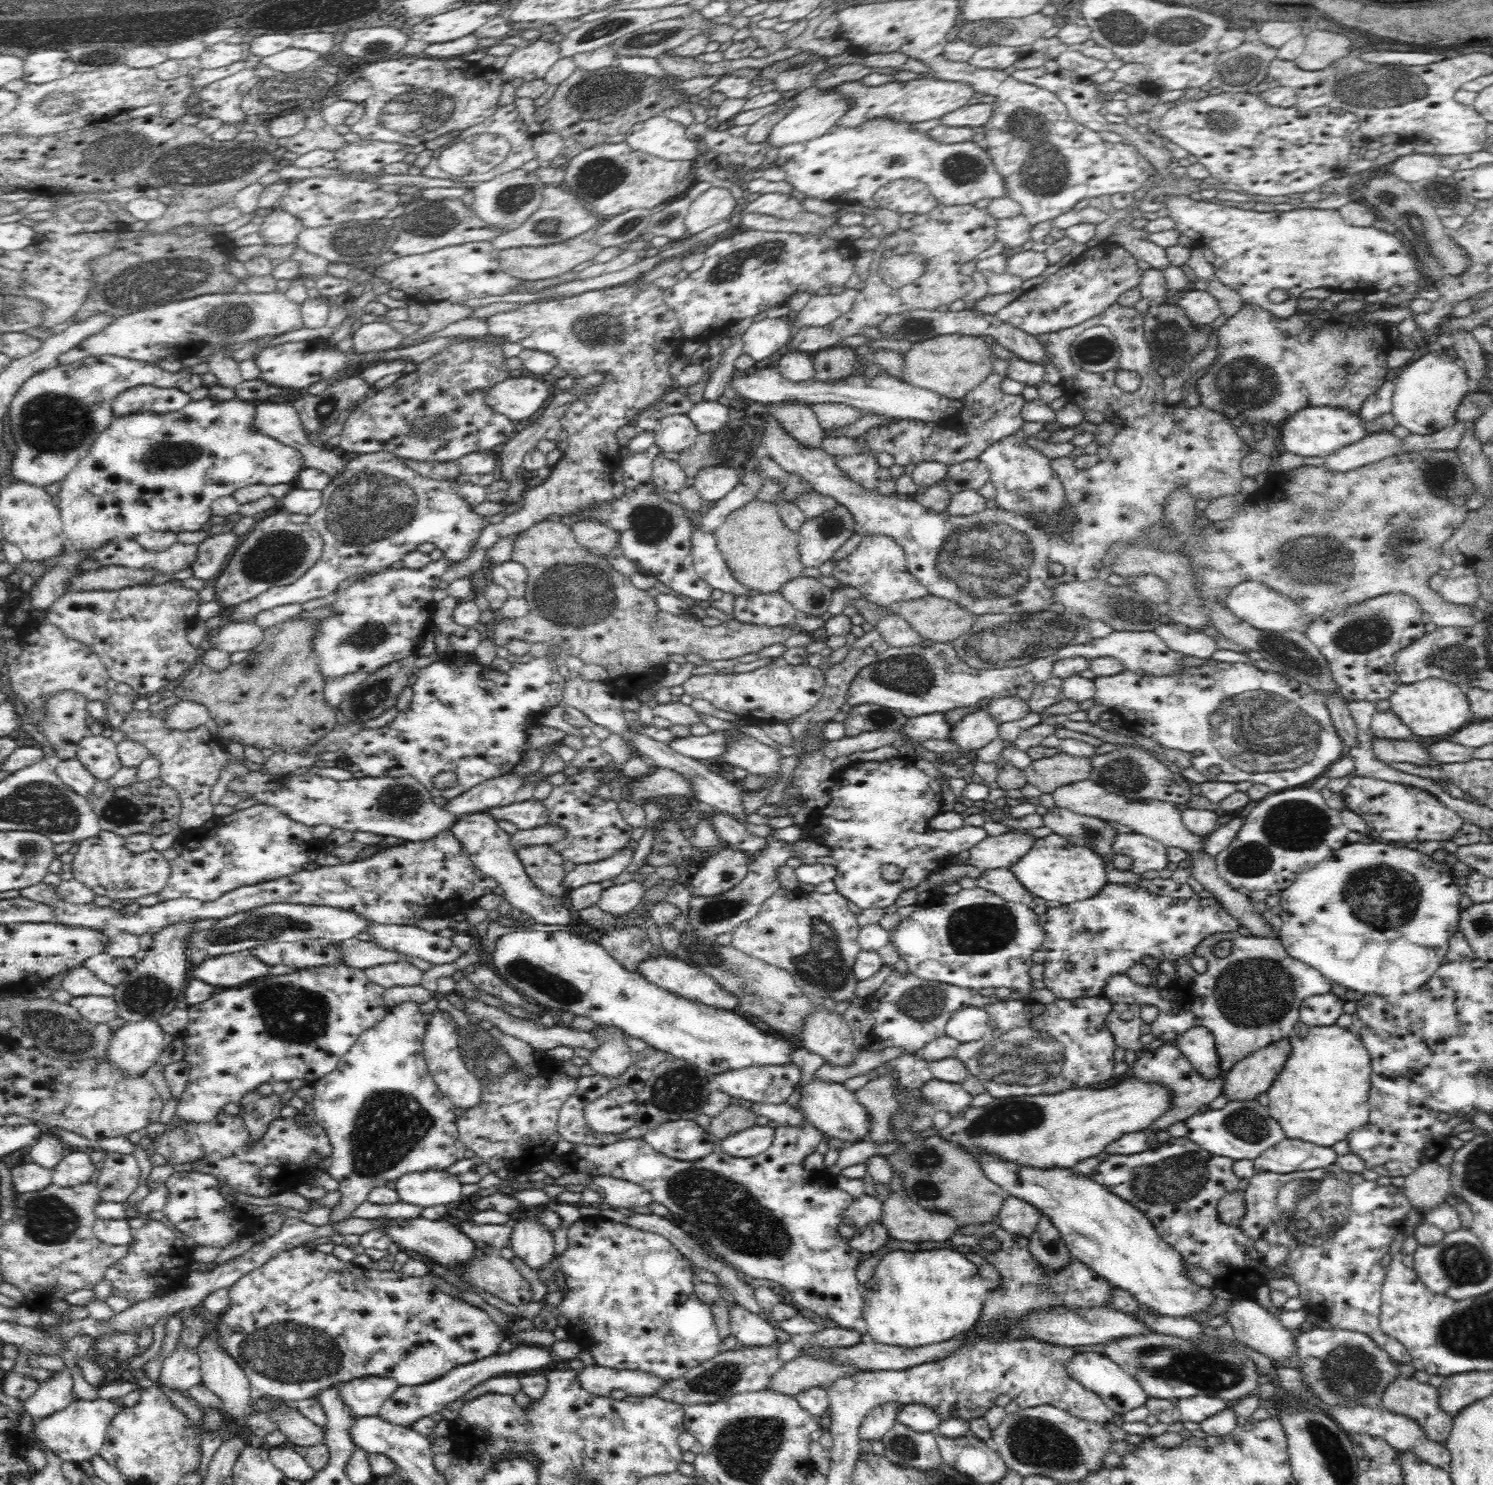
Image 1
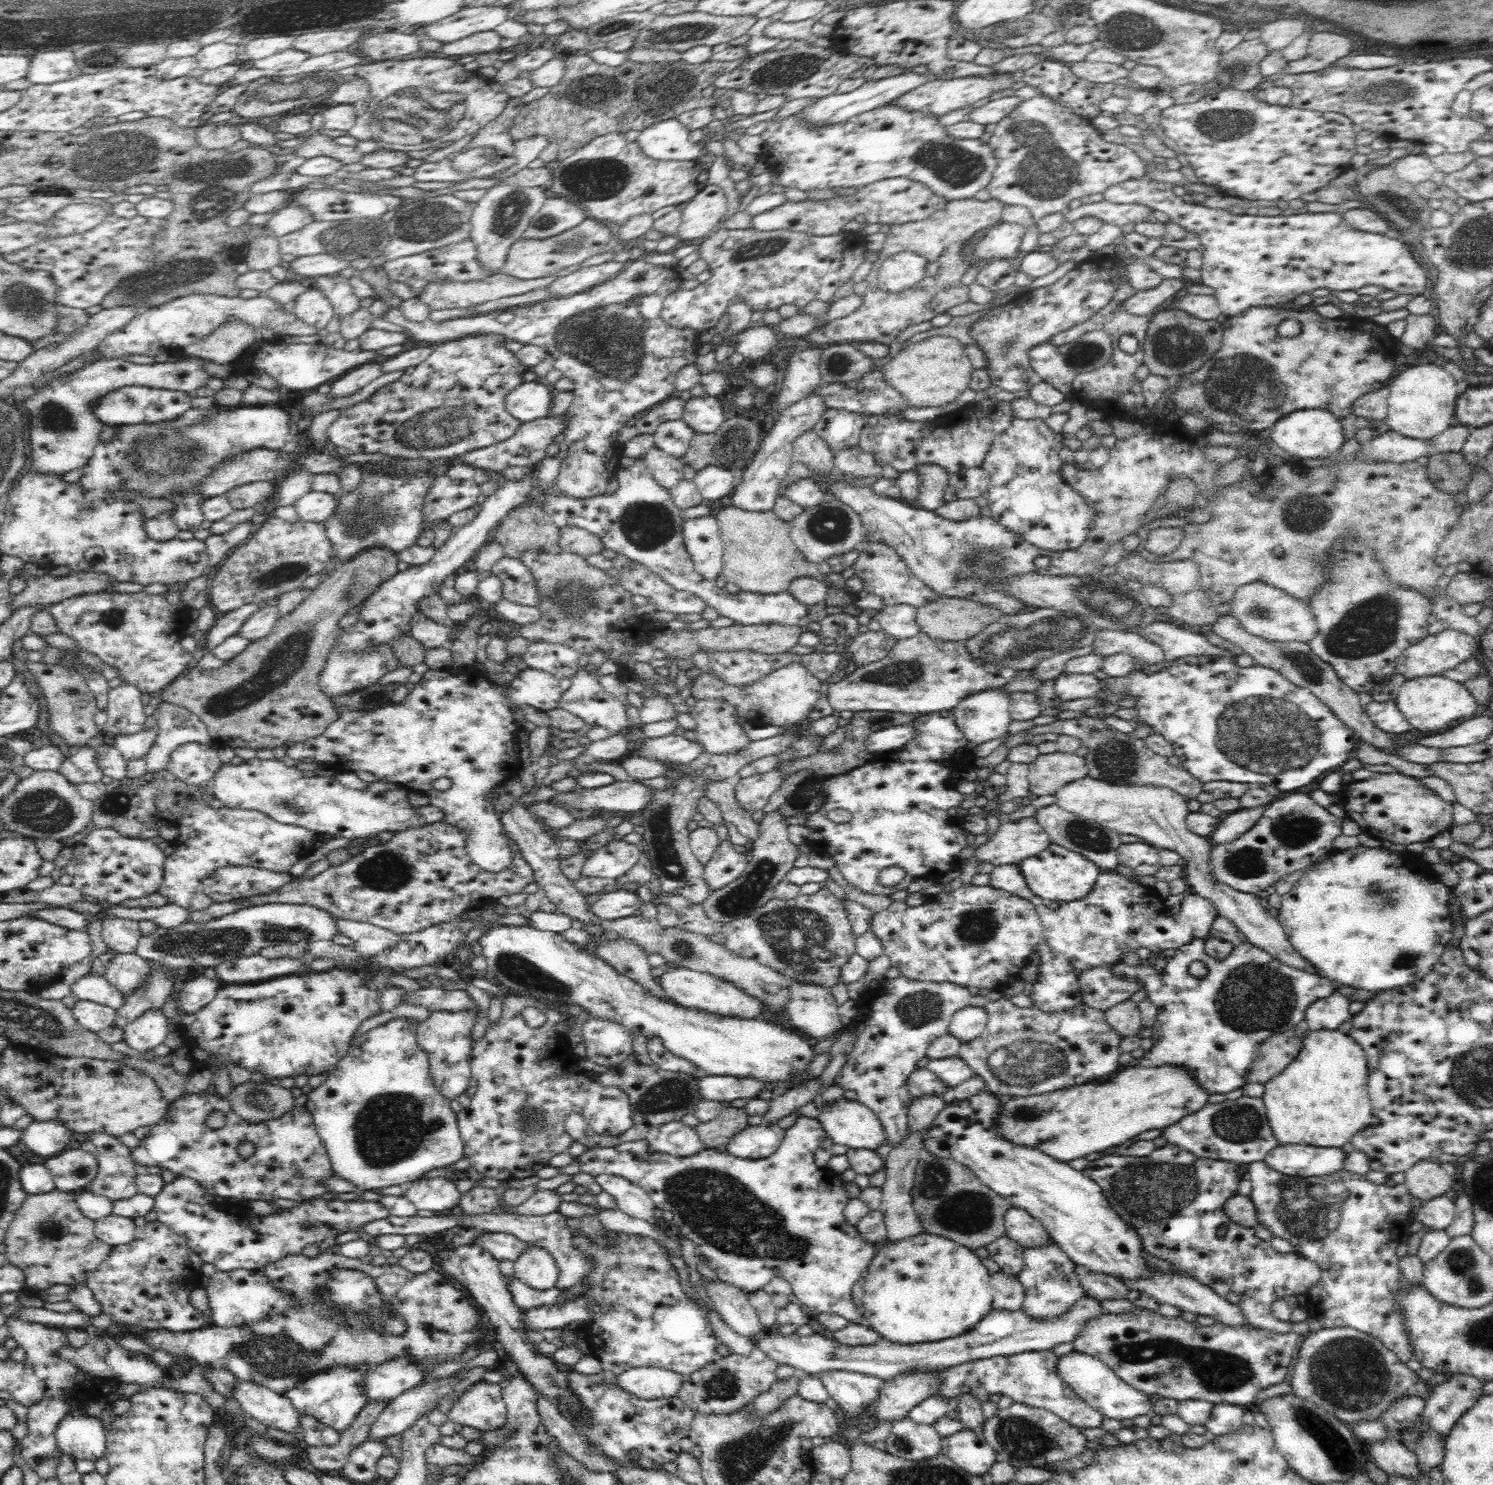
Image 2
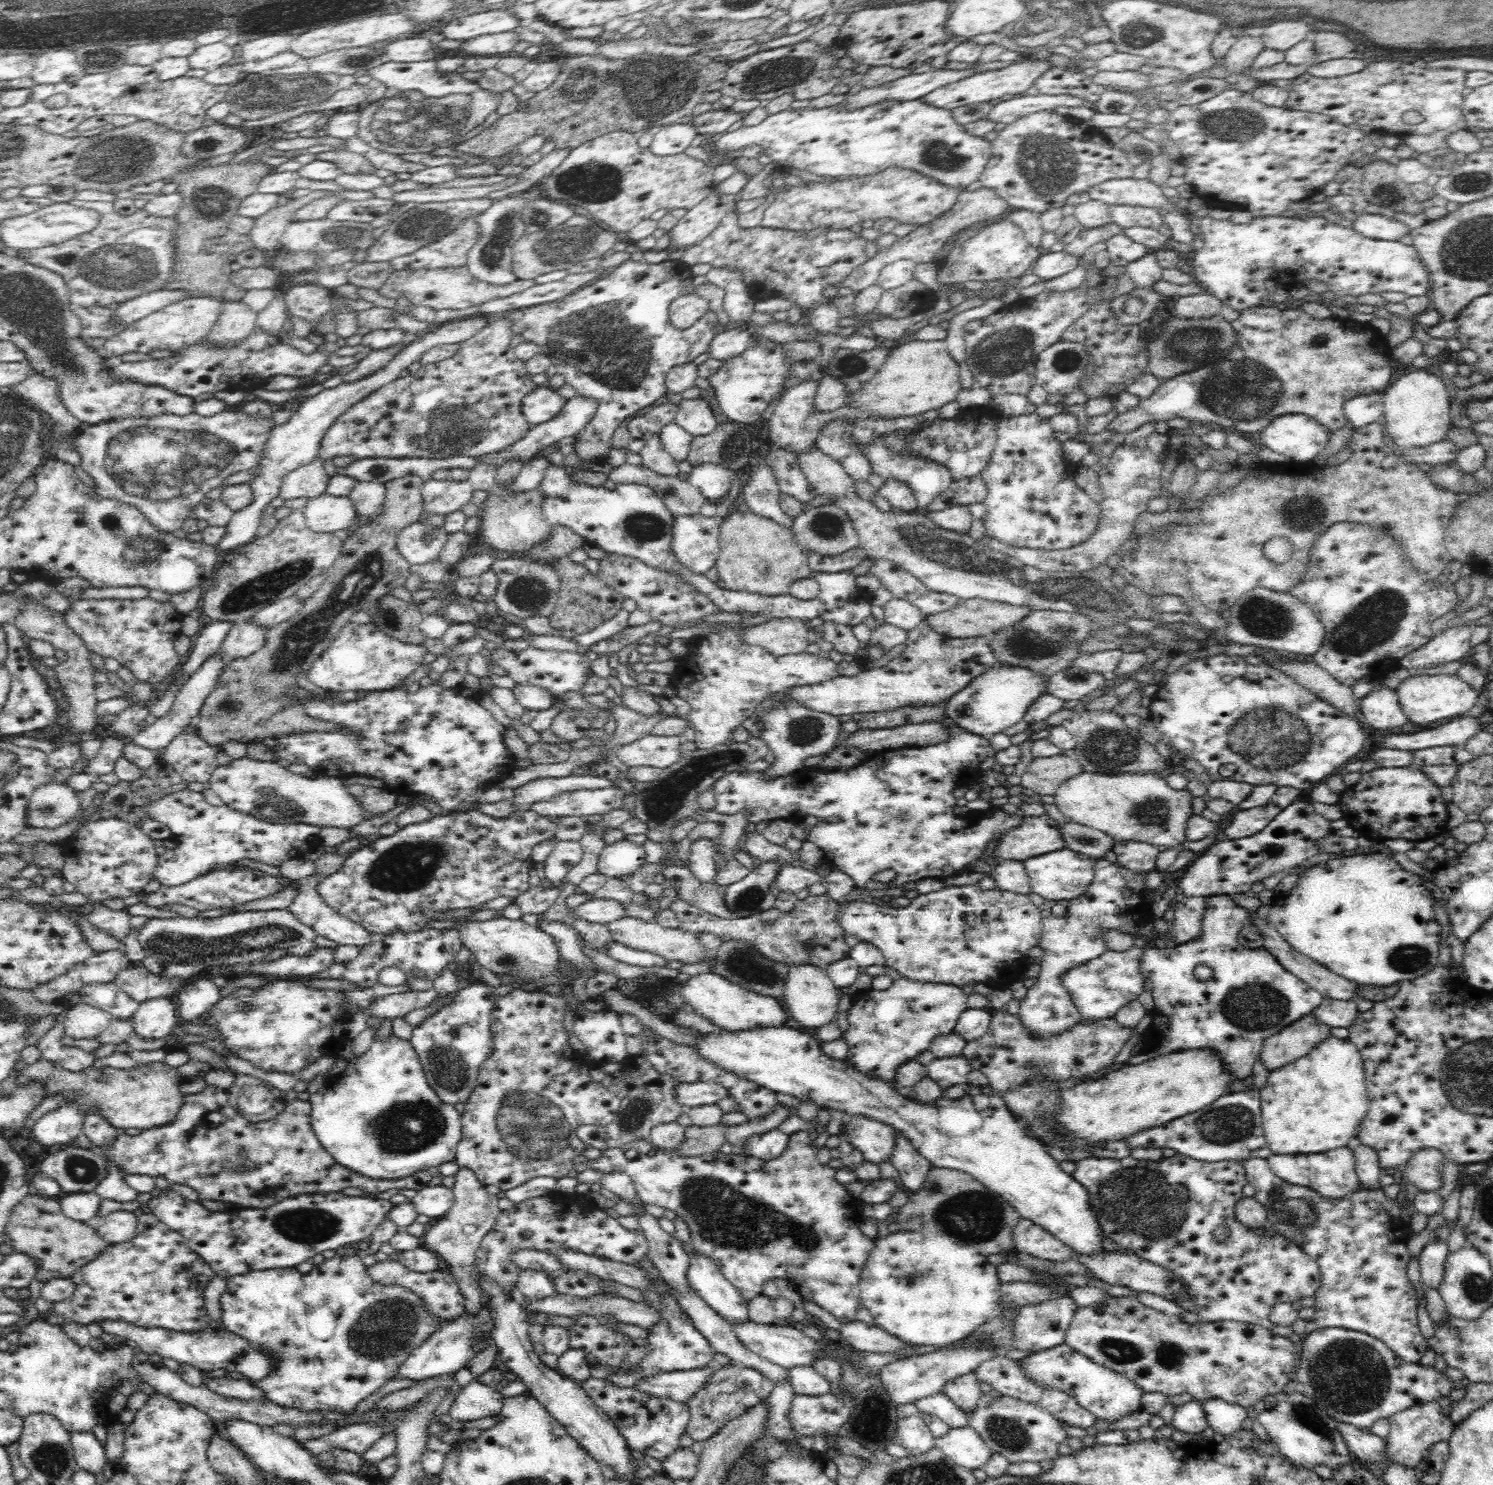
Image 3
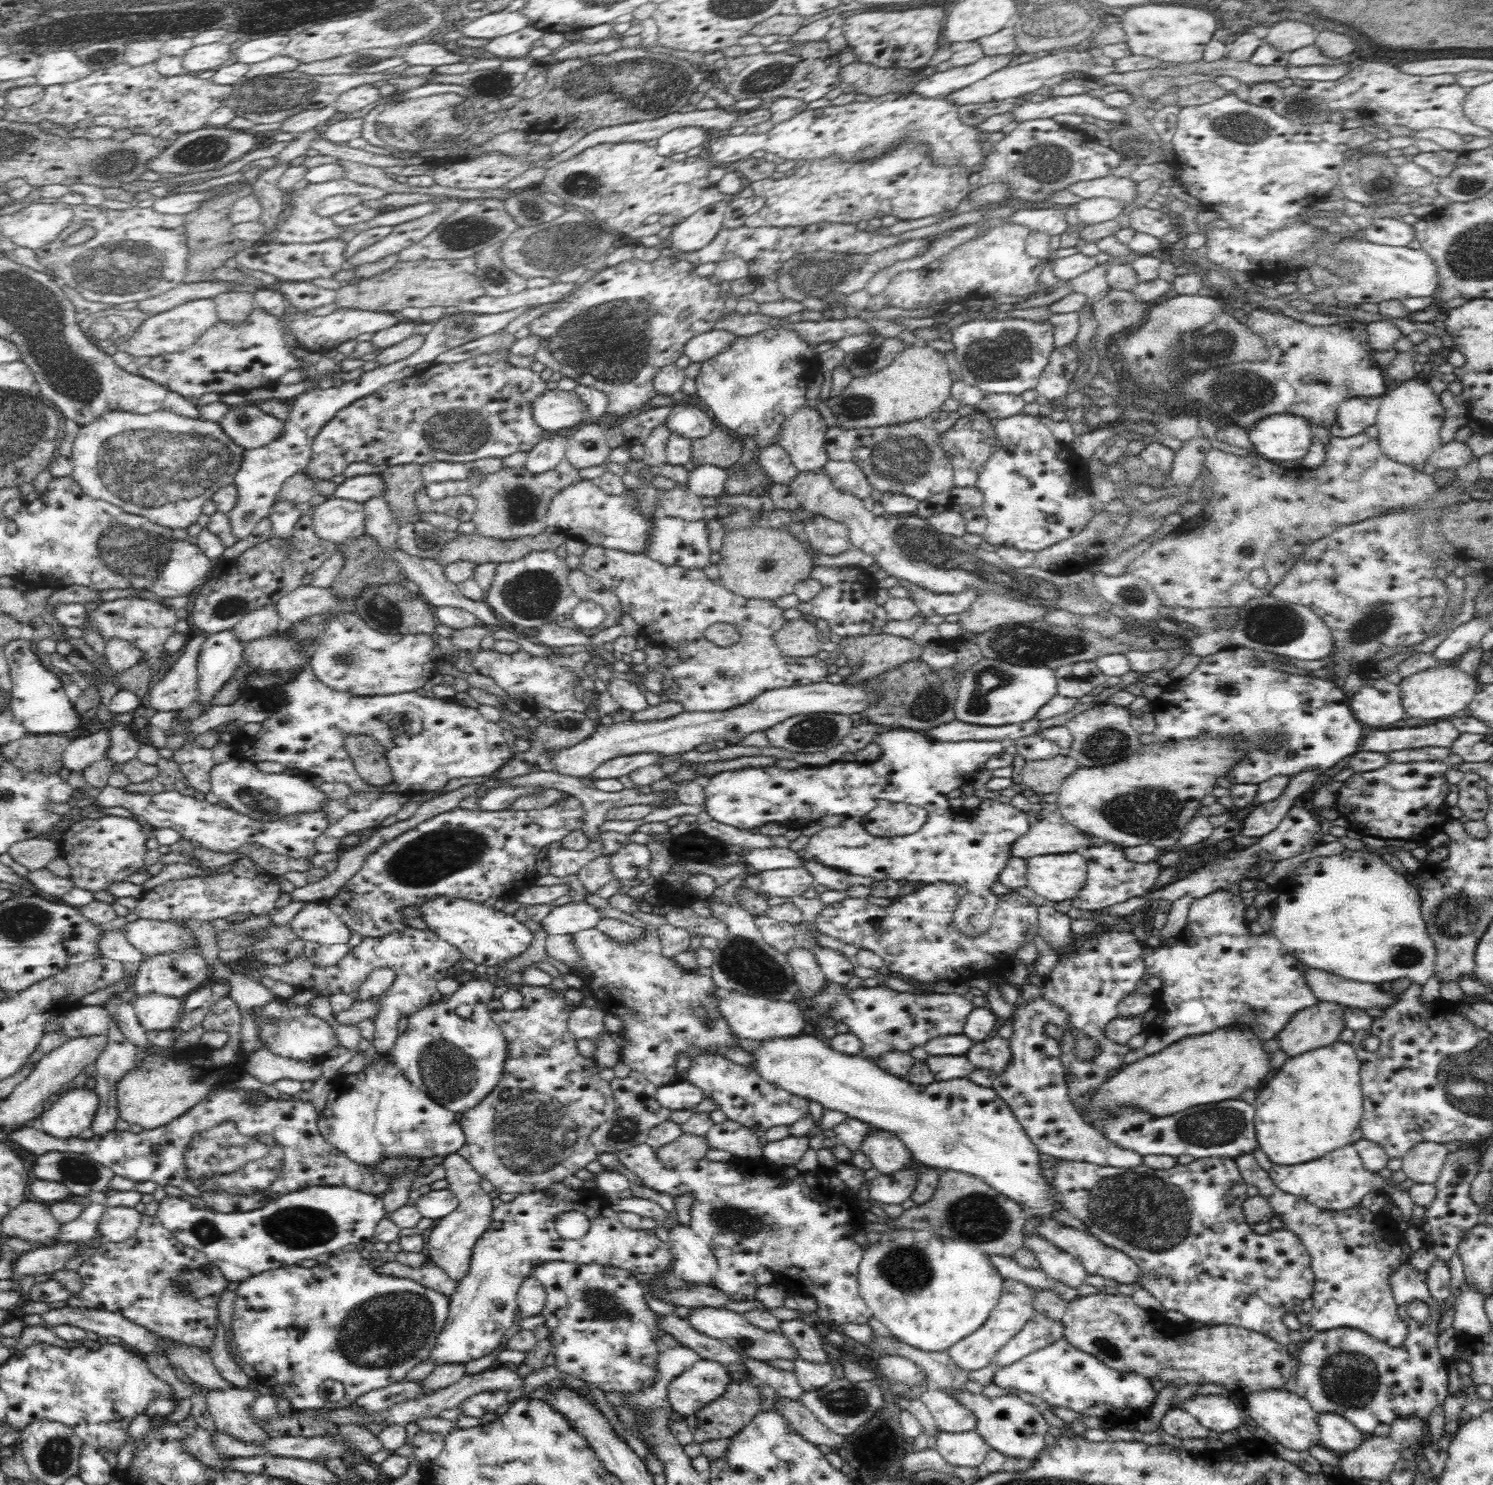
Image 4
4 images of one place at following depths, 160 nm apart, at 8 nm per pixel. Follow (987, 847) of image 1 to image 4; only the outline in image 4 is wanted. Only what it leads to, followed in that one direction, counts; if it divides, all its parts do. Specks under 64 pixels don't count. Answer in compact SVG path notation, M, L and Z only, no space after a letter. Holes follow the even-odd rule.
M1046 802L1031 804L1027 817L1029 820L1028 832L1011 844L1011 856L1029 859L1031 856L1044 856L1045 854L1078 853L1092 846L1091 836L1072 826L1062 816L1057 804L1046 804Z

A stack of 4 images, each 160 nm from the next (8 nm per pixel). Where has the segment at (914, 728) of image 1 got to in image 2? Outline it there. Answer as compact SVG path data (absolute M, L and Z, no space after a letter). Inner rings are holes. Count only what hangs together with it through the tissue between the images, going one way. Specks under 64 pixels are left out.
M943 710L921 715L912 725L917 730L915 740L900 750L897 754L890 754L886 760L872 760L850 772L833 777L811 775L799 787L788 803L795 807L806 808L806 804L820 797L823 802L820 810L808 816L807 827L810 836L807 844L811 850L832 856L835 867L852 886L868 894L884 894L889 896L897 890L904 890L917 878L926 878L930 881L947 879L960 865L958 854L968 844L966 835L968 830L959 828L952 823L948 810L958 806L964 799L976 799L975 793L960 795L955 787L950 788L950 756L964 754L964 748L971 742L955 723L952 711ZM836 808L843 808L852 814L852 820L836 824L826 817L826 813ZM897 866L905 872L904 878L894 886L882 886L878 882L879 872L883 868Z

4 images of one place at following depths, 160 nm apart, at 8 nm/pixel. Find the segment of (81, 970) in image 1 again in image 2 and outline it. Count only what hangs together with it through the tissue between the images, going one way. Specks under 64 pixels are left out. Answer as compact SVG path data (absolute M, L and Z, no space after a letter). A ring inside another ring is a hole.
M84 975L72 986L72 990L77 1000L88 1000L113 1010L119 1010L126 1000L126 996L103 976Z

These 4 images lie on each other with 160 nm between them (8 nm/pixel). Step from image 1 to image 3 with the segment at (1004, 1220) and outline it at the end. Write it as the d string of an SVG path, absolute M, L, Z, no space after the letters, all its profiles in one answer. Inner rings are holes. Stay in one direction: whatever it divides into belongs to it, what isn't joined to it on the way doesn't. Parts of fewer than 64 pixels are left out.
M1022 1219L1013 1230L1014 1250L1027 1252L1036 1258L1065 1263L1073 1258L1071 1248L1060 1242L1045 1228Z

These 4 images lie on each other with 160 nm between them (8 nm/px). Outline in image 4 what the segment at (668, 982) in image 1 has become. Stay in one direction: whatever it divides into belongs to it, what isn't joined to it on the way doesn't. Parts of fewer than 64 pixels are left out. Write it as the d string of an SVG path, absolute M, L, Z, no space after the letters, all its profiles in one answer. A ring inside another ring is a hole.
M720 991L720 1013L728 1021L732 1033L740 1039L754 1040L759 1044L766 1040L788 1040L803 1035L804 1014L802 1003L782 1002L781 1000L767 1000L763 997L737 994L736 992Z

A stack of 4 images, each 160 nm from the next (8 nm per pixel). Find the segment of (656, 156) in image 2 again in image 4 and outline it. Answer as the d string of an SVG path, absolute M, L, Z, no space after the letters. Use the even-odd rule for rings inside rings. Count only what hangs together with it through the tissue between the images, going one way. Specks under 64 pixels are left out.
M685 126L671 130L657 139L657 153L664 158L678 154L678 152L688 152L692 148L704 145L706 129L697 126Z

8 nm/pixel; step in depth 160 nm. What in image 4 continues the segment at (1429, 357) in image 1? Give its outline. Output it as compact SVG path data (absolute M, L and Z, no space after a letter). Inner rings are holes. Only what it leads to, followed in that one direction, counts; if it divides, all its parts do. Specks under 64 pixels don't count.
M1412 379L1382 395L1381 399L1375 423L1382 454L1398 464L1412 467L1429 462L1432 454L1442 448L1439 430L1444 418L1444 407L1432 387Z

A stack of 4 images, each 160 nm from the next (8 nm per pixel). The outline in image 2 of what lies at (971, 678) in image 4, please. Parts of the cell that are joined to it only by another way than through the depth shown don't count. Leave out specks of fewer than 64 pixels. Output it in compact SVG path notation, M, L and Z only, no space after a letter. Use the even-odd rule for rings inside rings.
M986 688L958 700L952 714L958 728L974 744L994 740L1007 732L1012 720L1011 694L1005 688Z

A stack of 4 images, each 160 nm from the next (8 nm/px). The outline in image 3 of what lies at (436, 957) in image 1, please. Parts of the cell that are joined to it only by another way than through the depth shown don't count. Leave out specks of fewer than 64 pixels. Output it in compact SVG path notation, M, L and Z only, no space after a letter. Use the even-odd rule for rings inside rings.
M310 875L301 881L291 881L289 887L297 888L295 901L288 911L302 923L314 930L318 936L324 936L338 946L354 944L360 949L368 944L368 931L360 925L331 909L317 891L316 875Z

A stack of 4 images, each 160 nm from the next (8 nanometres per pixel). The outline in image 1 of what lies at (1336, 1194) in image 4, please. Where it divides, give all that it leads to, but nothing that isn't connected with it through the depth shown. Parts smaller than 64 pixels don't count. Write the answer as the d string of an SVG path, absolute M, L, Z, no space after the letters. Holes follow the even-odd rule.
M1285 1138L1255 1158L1254 1168L1256 1172L1265 1170L1276 1174L1311 1171L1334 1164L1337 1156L1332 1148Z

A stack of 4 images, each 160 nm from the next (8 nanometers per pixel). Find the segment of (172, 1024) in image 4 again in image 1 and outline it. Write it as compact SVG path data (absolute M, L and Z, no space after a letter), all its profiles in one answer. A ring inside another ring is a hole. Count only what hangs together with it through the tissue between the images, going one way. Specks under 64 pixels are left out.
M148 1018L126 1023L113 1032L108 1061L124 1071L126 1076L144 1075L164 1051L164 1035L158 1022Z

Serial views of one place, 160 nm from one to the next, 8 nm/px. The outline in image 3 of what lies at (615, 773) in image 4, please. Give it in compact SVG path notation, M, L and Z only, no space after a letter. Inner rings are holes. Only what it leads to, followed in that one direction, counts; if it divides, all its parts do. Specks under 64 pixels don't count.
M649 734L644 738L636 739L634 742L620 746L616 749L617 758L626 767L649 766L652 768L668 768L680 759L680 746L683 737L676 736L656 736Z

